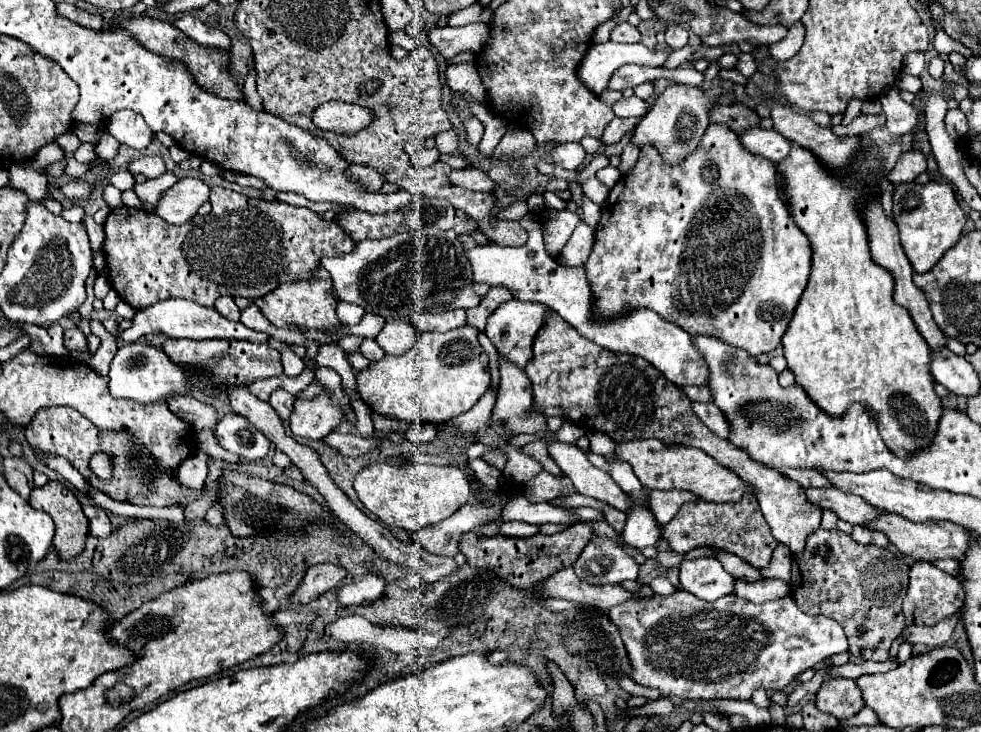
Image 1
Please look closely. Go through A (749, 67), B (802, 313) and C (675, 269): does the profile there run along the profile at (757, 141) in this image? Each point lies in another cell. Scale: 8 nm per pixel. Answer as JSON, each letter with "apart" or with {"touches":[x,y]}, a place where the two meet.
{"A":"apart","B":{"touches":[787,154]},"C":{"touches":[751,152]}}

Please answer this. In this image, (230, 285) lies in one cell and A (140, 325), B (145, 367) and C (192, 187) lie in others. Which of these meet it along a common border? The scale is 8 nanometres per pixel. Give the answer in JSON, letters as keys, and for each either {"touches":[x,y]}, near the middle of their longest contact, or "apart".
{"A":{"touches":[177,297]},"B":"apart","C":{"touches":[172,223]}}

